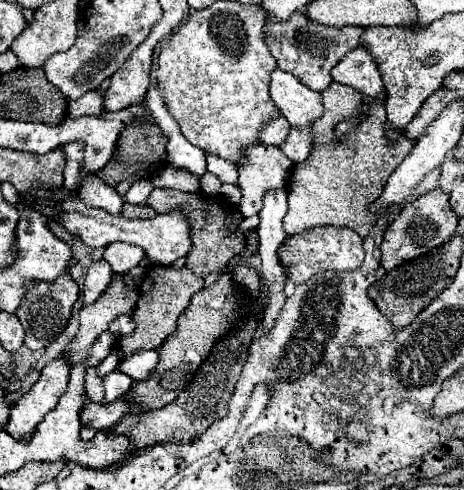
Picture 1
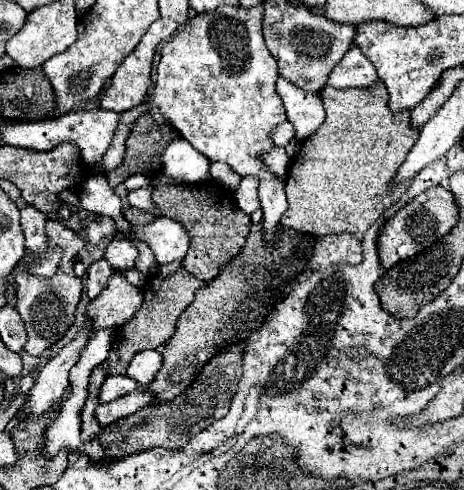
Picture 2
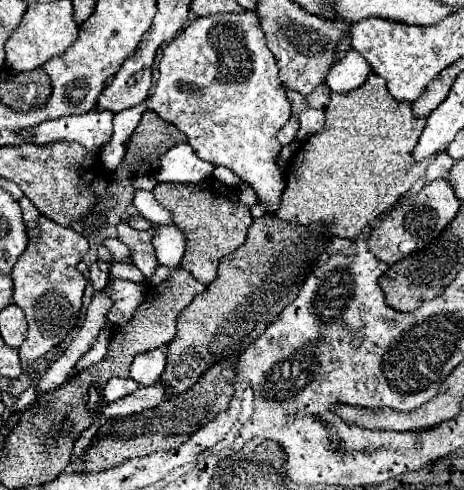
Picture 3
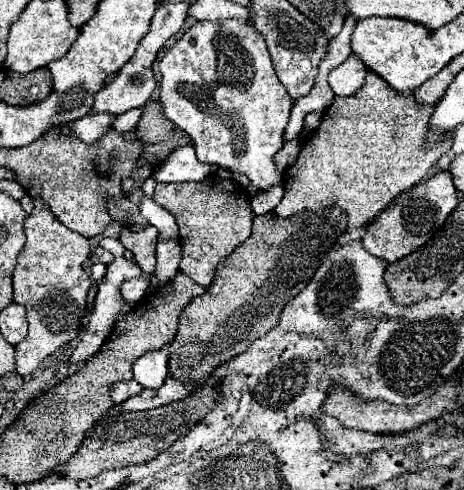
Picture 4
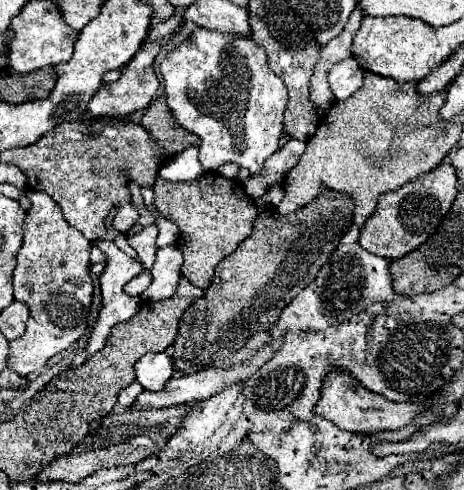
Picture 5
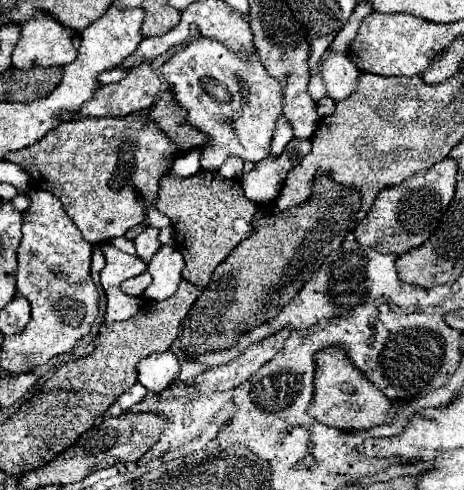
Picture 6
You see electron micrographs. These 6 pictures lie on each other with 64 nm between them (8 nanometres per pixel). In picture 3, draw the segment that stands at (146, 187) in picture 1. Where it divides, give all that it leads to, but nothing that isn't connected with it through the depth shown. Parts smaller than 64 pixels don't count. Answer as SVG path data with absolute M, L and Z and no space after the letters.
M136 190L134 194L134 206L136 210L152 220L154 226L164 226L164 224L172 224L172 214L168 210L162 208L160 202L154 200L154 194L152 192L146 192L146 190Z

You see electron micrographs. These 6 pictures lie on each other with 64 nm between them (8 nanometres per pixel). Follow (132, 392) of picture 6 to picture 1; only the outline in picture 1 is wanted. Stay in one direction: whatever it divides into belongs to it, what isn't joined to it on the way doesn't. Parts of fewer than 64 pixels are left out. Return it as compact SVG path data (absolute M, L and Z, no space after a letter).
M114 370L104 378L104 402L114 402L116 398L126 396L132 390L134 380L128 378L124 372Z

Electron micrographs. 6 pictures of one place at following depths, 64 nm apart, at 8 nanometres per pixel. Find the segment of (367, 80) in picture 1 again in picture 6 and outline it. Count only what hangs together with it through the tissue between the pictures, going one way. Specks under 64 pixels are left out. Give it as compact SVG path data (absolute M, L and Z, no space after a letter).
M330 52L322 64L322 82L334 102L340 102L354 92L358 74L360 70L344 52Z

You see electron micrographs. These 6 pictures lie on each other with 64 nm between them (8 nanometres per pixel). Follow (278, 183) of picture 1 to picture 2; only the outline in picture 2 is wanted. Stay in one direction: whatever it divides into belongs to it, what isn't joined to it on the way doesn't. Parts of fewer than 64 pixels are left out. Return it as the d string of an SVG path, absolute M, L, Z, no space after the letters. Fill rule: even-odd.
M272 148L268 154L262 156L266 166L280 178L284 178L288 174L288 166L290 166L290 156L286 154L284 148ZM252 176L242 178L238 190L236 190L236 202L238 206L246 212L252 214L254 210L260 208L260 200L258 200L258 182Z

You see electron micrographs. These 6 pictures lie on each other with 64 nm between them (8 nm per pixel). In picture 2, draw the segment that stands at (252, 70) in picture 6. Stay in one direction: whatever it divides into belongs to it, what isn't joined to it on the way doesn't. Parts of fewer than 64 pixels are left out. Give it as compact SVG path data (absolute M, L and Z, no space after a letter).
M220 6L214 12L196 14L164 48L162 58L156 68L158 78L152 94L148 96L148 102L126 110L120 114L120 128L116 128L114 140L104 154L104 170L116 168L124 158L124 140L128 128L144 114L150 106L156 106L158 112L186 138L200 154L204 154L210 162L226 162L230 164L240 176L256 176L260 180L260 204L264 210L264 238L274 240L276 228L280 224L280 216L288 208L284 186L286 180L276 180L272 172L260 164L260 152L268 152L268 148L274 148L276 144L270 138L272 128L286 122L284 116L284 104L280 104L280 96L276 96L276 60L268 52L262 36L262 8L232 8L232 6Z

